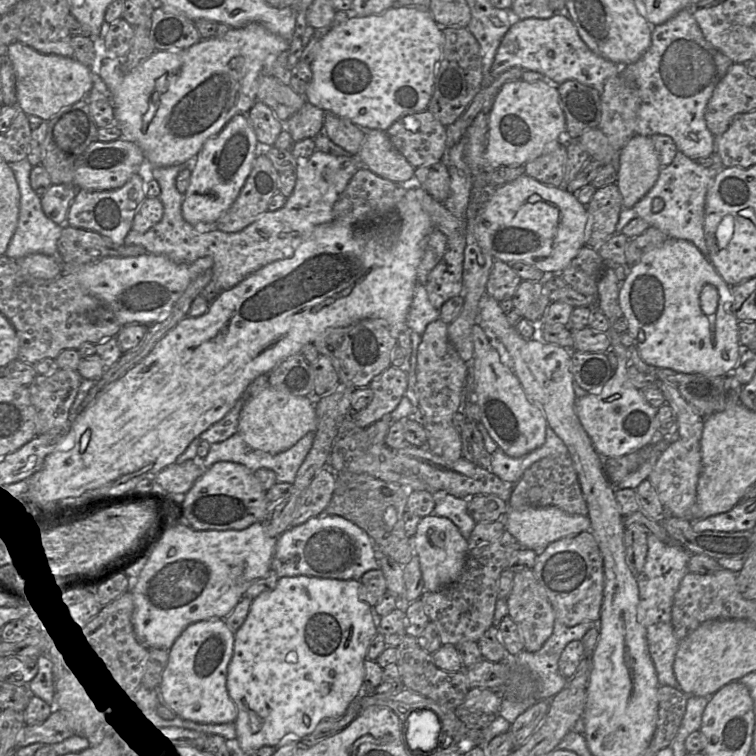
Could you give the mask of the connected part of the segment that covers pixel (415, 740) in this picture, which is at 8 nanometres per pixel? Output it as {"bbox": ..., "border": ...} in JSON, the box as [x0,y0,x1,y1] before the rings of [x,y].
{"bbox":[404,709,441,752],"border":[[[429,709],[412,711],[404,722],[404,740],[412,752],[432,752],[439,747],[441,724]]]}

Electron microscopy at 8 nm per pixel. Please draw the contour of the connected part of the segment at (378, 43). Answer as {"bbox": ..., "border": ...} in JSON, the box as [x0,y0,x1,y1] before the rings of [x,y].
{"bbox":[304,6,442,131],"border":[[[394,6],[380,14],[373,14],[369,16],[355,16],[350,13],[349,18],[346,21],[330,27],[328,30],[323,32],[323,35],[321,36],[321,39],[317,45],[317,53],[313,61],[310,63],[312,80],[304,94],[304,97],[307,102],[324,110],[326,113],[332,113],[339,117],[349,119],[364,130],[387,131],[388,128],[401,116],[422,112],[428,109],[428,105],[434,90],[436,69],[442,54],[442,31],[442,27],[438,25],[430,11],[410,7]]]}

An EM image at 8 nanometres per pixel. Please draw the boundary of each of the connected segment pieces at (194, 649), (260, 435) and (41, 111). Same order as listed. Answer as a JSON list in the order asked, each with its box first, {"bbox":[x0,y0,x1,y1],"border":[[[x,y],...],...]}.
[{"bbox":[158,619,237,724],"border":[[[224,619],[200,620],[188,625],[168,650],[168,662],[158,688],[161,701],[184,720],[204,724],[234,723],[237,708],[226,687],[233,645],[234,632]]]},{"bbox":[238,386,317,454],"border":[[[268,386],[249,400],[241,410],[238,432],[253,449],[271,454],[285,451],[317,428],[314,399],[291,395]]]},{"bbox":[8,42,92,121],"border":[[[13,42],[8,47],[8,59],[15,75],[17,106],[27,115],[48,121],[62,108],[85,99],[92,89],[91,68],[73,57],[43,54],[21,42]]]}]

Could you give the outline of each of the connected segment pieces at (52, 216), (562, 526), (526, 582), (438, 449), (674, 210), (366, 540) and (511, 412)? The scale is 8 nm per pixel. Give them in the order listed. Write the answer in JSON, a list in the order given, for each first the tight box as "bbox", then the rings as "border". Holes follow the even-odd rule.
[{"bbox":[41,184,77,225],"border":[[[52,184],[41,196],[41,206],[45,215],[56,224],[65,225],[68,209],[77,190],[73,185]]]},{"bbox":[504,506,590,552],"border":[[[554,506],[509,508],[504,517],[505,529],[513,535],[521,545],[521,548],[529,548],[541,552],[550,543],[561,538],[577,535],[584,531],[590,531],[590,519],[588,516],[568,514]]]},{"bbox":[507,568,554,651],"border":[[[531,568],[520,569],[514,573],[512,589],[507,598],[508,616],[515,622],[523,641],[523,649],[538,651],[553,632],[554,610],[543,588]]]},{"bbox":[417,319,467,461],"border":[[[438,319],[428,324],[421,336],[417,350],[417,394],[419,406],[425,415],[424,428],[427,433],[426,447],[447,461],[462,457],[462,442],[454,426],[454,415],[458,412],[467,379],[467,366],[448,337],[448,324]]]},{"bbox":[616,151,726,257],"border":[[[678,151],[673,162],[661,168],[658,180],[652,189],[633,207],[622,209],[616,226],[616,234],[620,234],[632,219],[642,218],[651,227],[661,230],[669,238],[693,243],[708,257],[704,233],[706,196],[716,176],[726,168],[717,152],[711,156],[713,156],[714,164],[704,167]],[[656,198],[661,198],[664,201],[664,208],[658,213],[655,213],[652,208],[652,203]]]},{"bbox":[271,515,379,579],"border":[[[317,515],[306,522],[290,526],[277,539],[271,560],[271,569],[277,577],[306,575],[330,579],[357,579],[372,569],[379,568],[378,552],[372,538],[355,523],[339,515]]]},{"bbox":[472,324,546,457],"border":[[[476,324],[472,328],[473,338],[473,371],[477,404],[481,421],[498,448],[510,457],[521,457],[542,446],[546,438],[546,419],[541,410],[530,402],[514,371],[503,364],[499,352],[492,346],[483,328]]]}]

